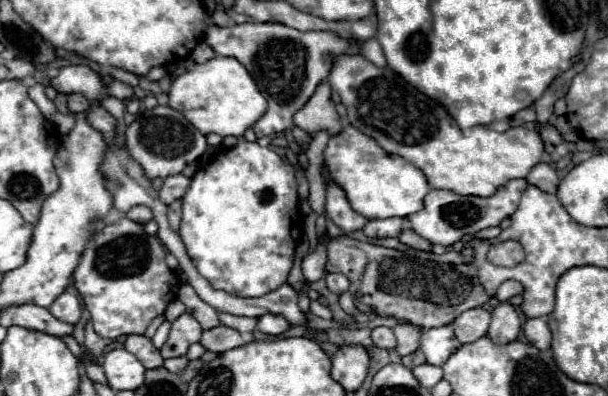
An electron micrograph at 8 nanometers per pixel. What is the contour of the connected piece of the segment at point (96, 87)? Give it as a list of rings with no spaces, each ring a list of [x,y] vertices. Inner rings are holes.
[[[65,66],[59,70],[59,74],[51,80],[51,86],[57,92],[79,92],[85,94],[89,98],[91,104],[95,104],[99,100],[99,94],[103,92],[103,84],[101,84],[101,76],[97,72],[93,72],[89,66]]]

